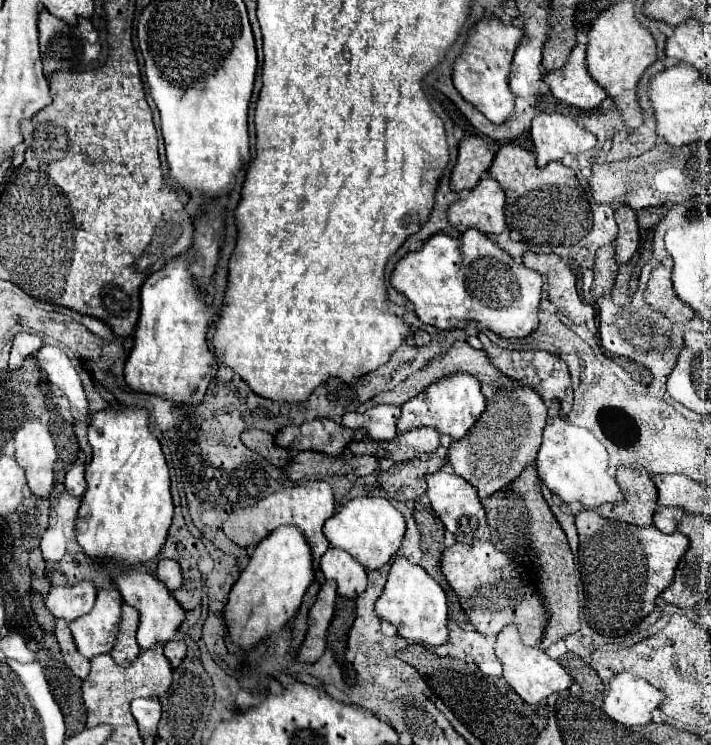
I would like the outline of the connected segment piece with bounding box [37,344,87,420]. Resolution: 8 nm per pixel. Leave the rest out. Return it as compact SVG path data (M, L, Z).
M45 344L37 352L37 360L39 360L39 366L45 370L49 382L67 394L69 402L73 404L71 410L73 410L75 418L85 420L87 418L87 400L85 400L85 392L83 392L79 374L75 370L75 366L71 364L69 356L59 346Z

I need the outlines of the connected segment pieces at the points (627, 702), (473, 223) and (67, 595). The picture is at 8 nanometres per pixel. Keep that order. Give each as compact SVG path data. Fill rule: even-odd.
M619 672L609 682L609 692L603 700L603 712L609 714L615 722L625 726L643 726L651 722L651 712L661 704L663 694L651 686L647 680L633 676L631 672Z
M485 174L473 190L449 206L447 216L461 234L469 228L477 228L483 234L501 234L505 230L503 208L505 194L501 186Z
M89 580L77 582L73 586L51 586L45 598L45 606L55 618L73 622L79 616L91 612L95 604L95 594L97 588Z

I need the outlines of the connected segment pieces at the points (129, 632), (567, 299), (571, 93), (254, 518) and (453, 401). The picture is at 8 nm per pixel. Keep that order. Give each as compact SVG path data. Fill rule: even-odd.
M123 604L121 606L119 634L117 634L117 640L115 640L113 650L111 650L111 656L115 658L115 662L121 664L123 668L129 666L137 658L137 654L141 652L141 648L135 640L137 624L139 624L139 612L135 608L131 608L129 604Z
M525 252L523 264L527 268L537 270L549 292L549 300L557 306L561 314L565 314L573 324L585 324L595 318L595 308L591 304L585 304L575 286L575 276L569 270L569 266L557 256L557 254L535 254Z
M577 44L571 50L567 64L559 70L551 70L543 80L549 84L555 98L581 110L595 110L607 98L607 92L589 76L585 56L587 44Z
M307 480L307 482L295 484L293 488L273 492L273 494L265 496L263 500L259 500L253 506L231 512L229 520L223 524L223 532L235 544L251 546L251 544L259 544L265 536L269 536L279 526L287 526L287 524L299 526L307 534L307 538L309 538L309 542L313 546L315 568L319 568L317 562L319 562L321 554L329 548L329 542L327 542L325 534L323 534L323 524L333 514L335 514L335 500L333 500L331 486L327 482L323 482L323 480Z
M453 372L433 384L429 384L415 398L407 400L401 406L401 418L397 422L399 432L407 432L419 426L433 426L441 434L449 434L453 440L459 440L467 434L467 430L477 422L477 418L485 410L485 396L475 376L467 372Z

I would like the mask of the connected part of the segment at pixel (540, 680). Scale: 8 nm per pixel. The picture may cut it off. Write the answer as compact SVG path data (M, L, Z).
M505 626L499 636L497 636L497 644L495 644L495 654L503 664L503 678L511 684L511 688L527 702L527 704L541 704L545 698L549 698L555 692L563 692L567 690L573 680L571 676L565 672L565 668L551 660L543 650L533 648L523 644L521 634L517 630L517 626Z

